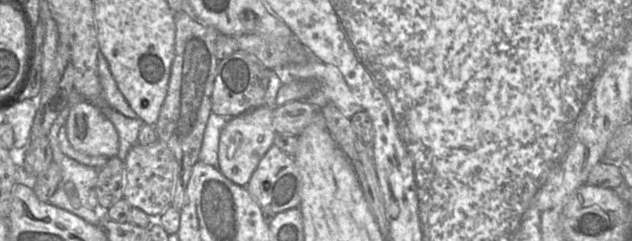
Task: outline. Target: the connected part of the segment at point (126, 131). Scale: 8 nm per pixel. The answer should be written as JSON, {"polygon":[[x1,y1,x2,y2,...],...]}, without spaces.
{"polygon":[[94,102,104,116,113,124,119,137,117,158,124,161,130,149,137,144,139,131,144,124,141,119,128,118,103,102]]}

